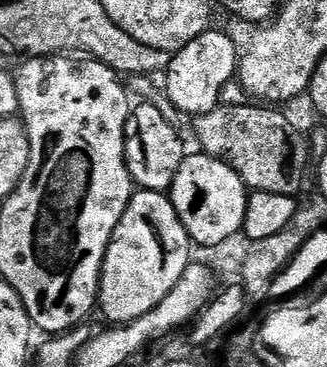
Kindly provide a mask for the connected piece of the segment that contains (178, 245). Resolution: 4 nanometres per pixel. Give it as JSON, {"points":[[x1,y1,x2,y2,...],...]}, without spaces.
{"points":[[139,190,132,193,131,202,125,208,121,220,111,237,107,255,103,261,103,271,99,277,98,309,108,318,108,323,122,324,133,322,153,309,173,291,174,285,181,280,182,273,193,261,193,243,187,230,181,224,173,208,170,197,157,190]]}

